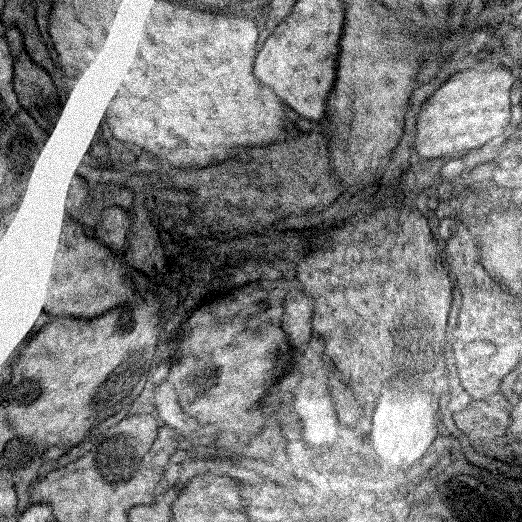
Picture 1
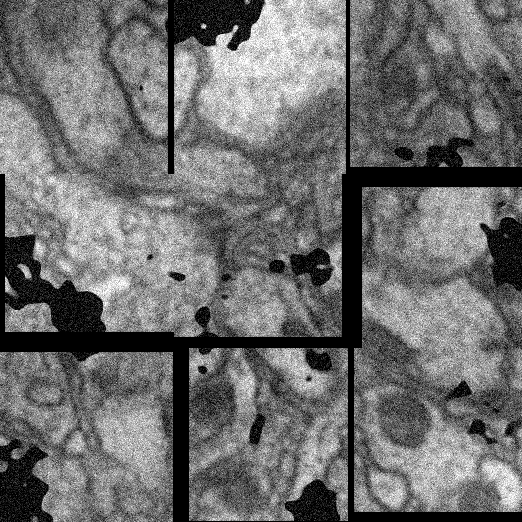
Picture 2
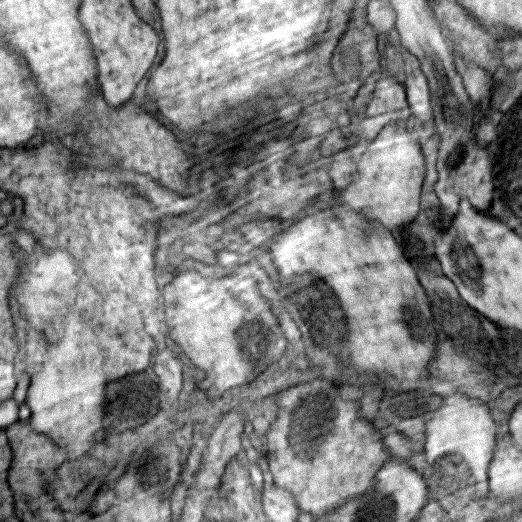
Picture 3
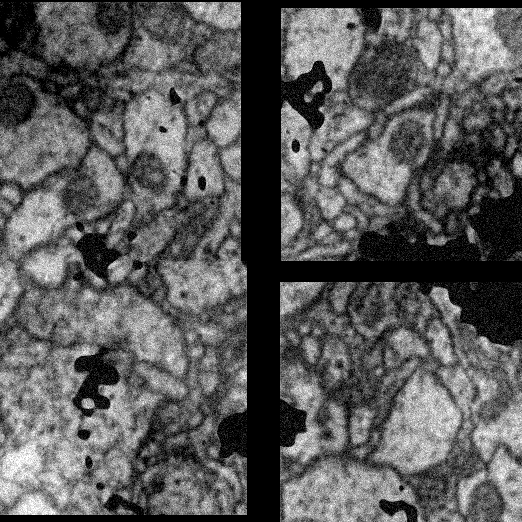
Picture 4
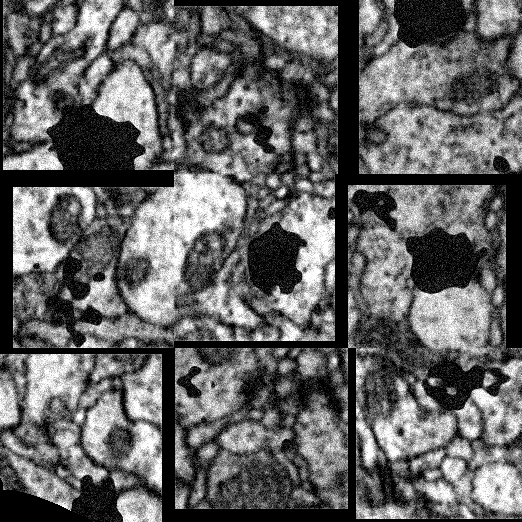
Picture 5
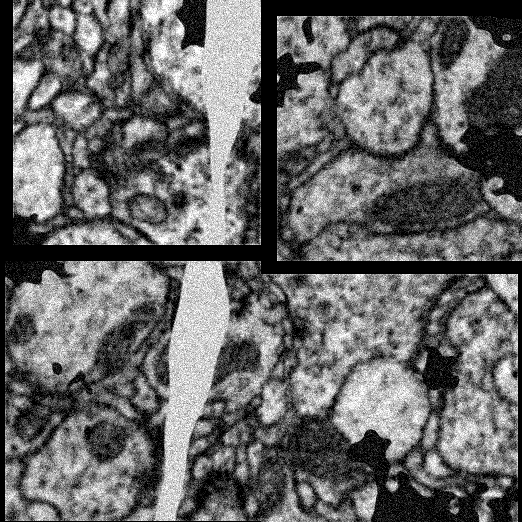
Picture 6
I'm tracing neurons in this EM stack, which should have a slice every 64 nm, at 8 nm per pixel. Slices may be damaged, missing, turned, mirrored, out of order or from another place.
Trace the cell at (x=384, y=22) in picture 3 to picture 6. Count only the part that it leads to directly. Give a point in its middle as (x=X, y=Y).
(x=89, y=36)

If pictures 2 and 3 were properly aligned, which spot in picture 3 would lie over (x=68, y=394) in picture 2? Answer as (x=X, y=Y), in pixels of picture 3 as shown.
(x=10, y=351)

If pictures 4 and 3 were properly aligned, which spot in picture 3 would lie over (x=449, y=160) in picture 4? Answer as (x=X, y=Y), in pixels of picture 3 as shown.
(x=196, y=476)

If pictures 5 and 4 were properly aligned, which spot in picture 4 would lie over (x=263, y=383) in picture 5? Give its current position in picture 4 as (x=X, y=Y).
(x=517, y=142)

